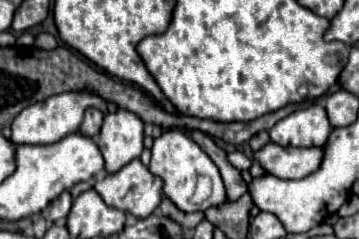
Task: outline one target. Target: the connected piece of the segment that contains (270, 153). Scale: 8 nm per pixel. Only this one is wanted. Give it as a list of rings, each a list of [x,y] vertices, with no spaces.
[[[267,143],[263,149],[253,153],[261,167],[281,179],[303,179],[319,165],[325,157],[325,147],[281,147]]]

